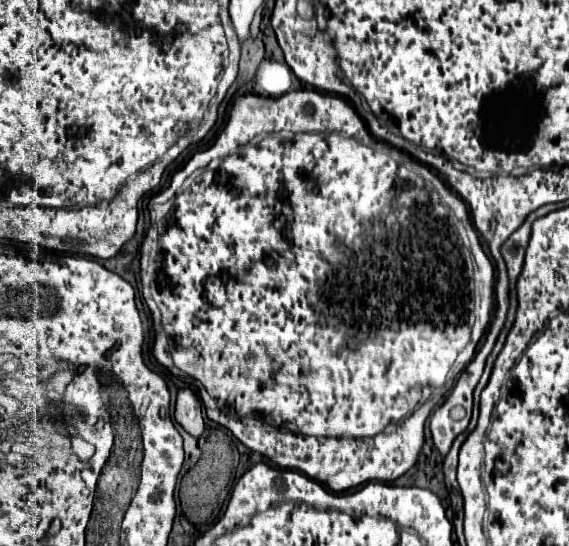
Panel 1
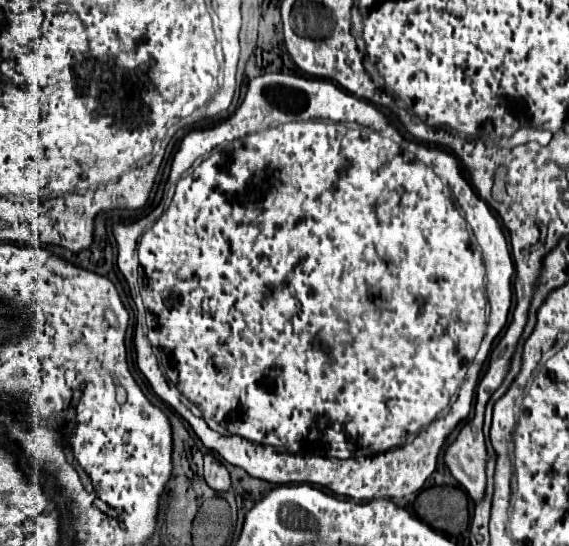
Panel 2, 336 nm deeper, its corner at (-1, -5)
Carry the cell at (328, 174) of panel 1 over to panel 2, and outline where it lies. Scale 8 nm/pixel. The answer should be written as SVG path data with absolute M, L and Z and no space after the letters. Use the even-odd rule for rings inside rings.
M285 71L266 72L261 77L255 77L247 85L247 95L243 103L227 121L222 121L212 128L191 130L183 139L181 147L183 149L179 149L177 157L173 159L169 176L169 182L177 181L175 195L169 207L165 209L166 204L161 202L153 213L149 213L146 217L131 224L118 223L113 228L119 253L117 266L136 303L137 365L147 377L153 391L159 397L163 395L163 401L171 403L173 409L189 421L189 425L193 427L193 431L197 433L197 437L203 441L207 449L217 451L227 463L245 469L251 477L265 479L277 485L287 485L287 483L321 485L337 495L345 495L355 501L369 501L375 497L401 499L411 493L417 493L427 481L427 477L435 471L437 455L447 435L457 425L457 415L448 415L449 411L451 413L471 411L471 401L474 400L479 373L490 355L492 343L507 325L511 295L513 295L511 279L515 273L515 265L501 225L493 215L491 207L483 199L479 199L473 187L465 181L455 155L439 149L429 149L423 144L405 141L375 105L363 99L355 99L355 95L349 95L347 91L343 91L341 87L337 87L337 84L327 79L322 81L305 79ZM347 121L355 121L355 129L353 123ZM356 123L361 125L361 129ZM197 157L209 157L209 159L201 159L199 165L195 165ZM180 178L185 179L185 183L181 183ZM148 222L155 223L149 231L146 231ZM144 232L145 235L141 237ZM140 237L141 243L139 243ZM447 257L451 257L451 261ZM134 271L138 271L139 274L141 296L140 285L135 279ZM145 309L147 309L147 325L143 321L146 315ZM147 327L149 327L149 339L147 339ZM169 379L175 383L175 387L173 383L169 383ZM460 387L461 391L459 391ZM177 389L181 391L185 401L193 403L201 411L201 417L193 415L191 409L185 407L181 397L175 395ZM456 399L457 407L451 407ZM205 419L209 421L209 425L205 423ZM449 419L453 419L453 423L449 423ZM217 431L225 431L225 435ZM259 443L267 447L261 447ZM289 453L301 453L301 455L289 455ZM325 455L337 459L325 459Z

